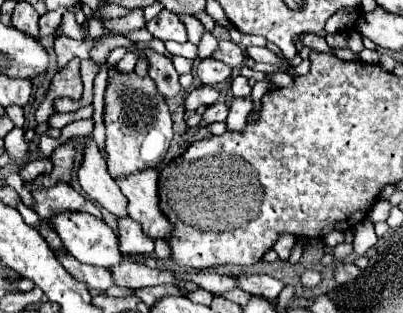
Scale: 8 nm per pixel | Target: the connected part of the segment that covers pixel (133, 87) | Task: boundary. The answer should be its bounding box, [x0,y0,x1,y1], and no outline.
[104,74,172,180]

